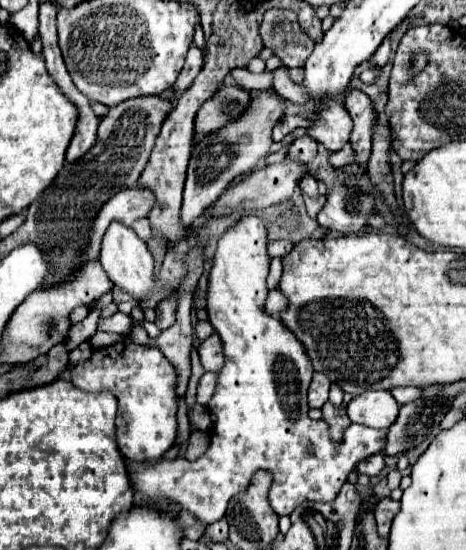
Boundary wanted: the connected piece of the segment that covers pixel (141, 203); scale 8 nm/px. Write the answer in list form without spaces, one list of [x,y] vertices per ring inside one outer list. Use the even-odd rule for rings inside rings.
[[[140,185],[118,191],[108,203],[104,203],[98,217],[94,219],[94,229],[90,235],[90,245],[84,253],[84,261],[92,261],[98,257],[102,235],[112,221],[120,221],[130,227],[134,221],[146,217],[152,205],[154,205],[154,195],[150,191],[144,191]]]

